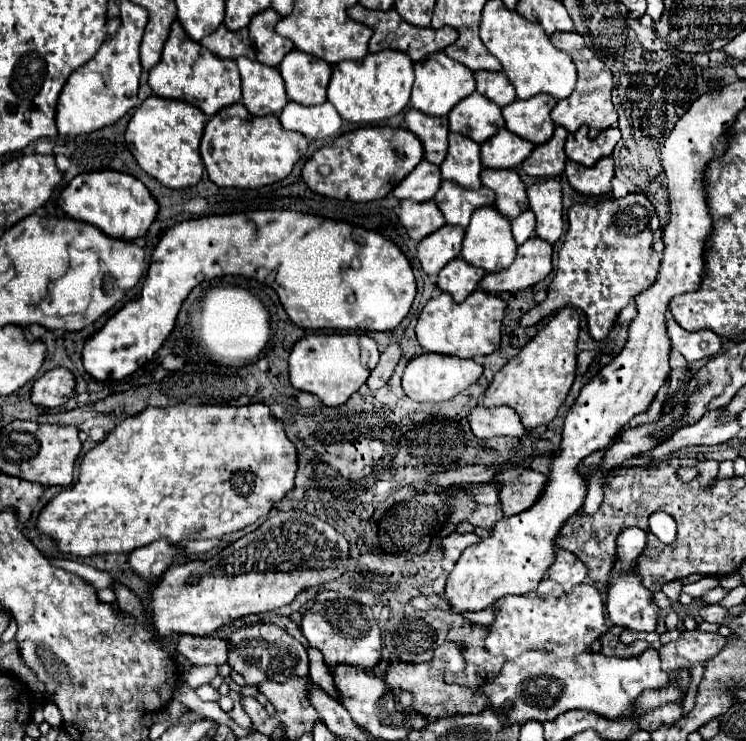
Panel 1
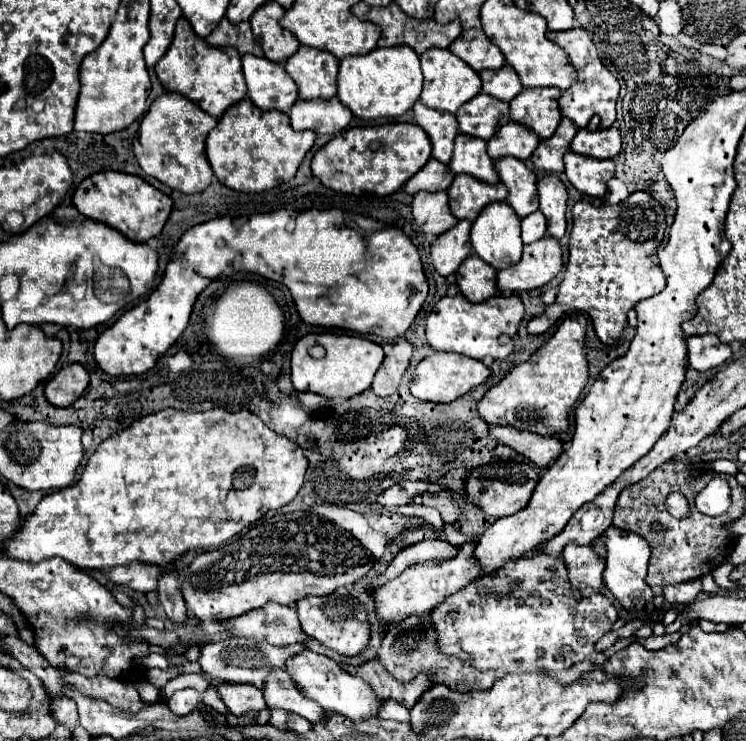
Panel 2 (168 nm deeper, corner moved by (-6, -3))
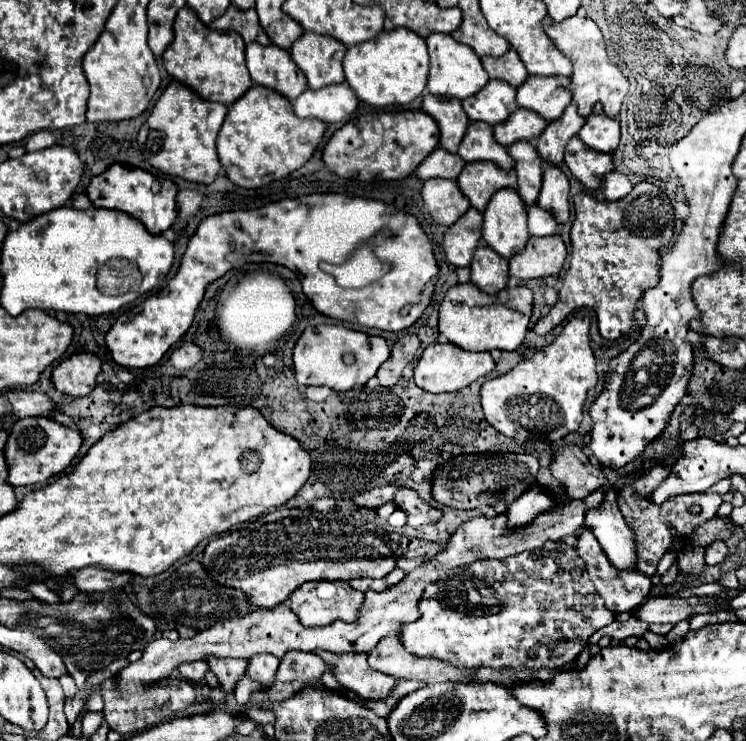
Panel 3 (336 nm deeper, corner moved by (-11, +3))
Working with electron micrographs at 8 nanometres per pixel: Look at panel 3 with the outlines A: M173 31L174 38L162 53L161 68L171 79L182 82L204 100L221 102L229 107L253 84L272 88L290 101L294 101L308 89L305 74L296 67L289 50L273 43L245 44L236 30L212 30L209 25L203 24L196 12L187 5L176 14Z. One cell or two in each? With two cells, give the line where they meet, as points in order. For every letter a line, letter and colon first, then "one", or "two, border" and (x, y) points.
A: two, border (245, 44), (245, 64), (254, 83)

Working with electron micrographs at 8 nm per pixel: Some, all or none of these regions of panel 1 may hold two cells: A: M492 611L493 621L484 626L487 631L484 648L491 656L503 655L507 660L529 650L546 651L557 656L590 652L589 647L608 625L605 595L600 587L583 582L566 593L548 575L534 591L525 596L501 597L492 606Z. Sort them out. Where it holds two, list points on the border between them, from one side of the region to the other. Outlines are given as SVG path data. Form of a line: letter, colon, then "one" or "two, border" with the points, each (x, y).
A: one

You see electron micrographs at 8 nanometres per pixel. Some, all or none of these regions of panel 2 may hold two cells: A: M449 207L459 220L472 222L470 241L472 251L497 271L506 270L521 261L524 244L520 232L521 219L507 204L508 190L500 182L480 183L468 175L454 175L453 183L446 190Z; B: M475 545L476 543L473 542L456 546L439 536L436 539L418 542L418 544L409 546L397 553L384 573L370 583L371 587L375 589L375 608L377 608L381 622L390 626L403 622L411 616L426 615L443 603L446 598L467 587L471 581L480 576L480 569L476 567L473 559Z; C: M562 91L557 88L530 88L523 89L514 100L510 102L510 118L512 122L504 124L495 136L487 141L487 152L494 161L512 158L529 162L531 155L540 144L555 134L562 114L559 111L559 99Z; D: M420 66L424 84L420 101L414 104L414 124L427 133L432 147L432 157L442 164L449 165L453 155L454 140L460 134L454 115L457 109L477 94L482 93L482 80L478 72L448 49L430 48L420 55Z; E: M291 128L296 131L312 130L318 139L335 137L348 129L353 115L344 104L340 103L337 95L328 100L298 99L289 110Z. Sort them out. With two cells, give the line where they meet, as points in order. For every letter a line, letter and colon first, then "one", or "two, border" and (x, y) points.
A: two, border (505, 201), (489, 203), (472, 222)
B: two, border (459, 546), (458, 552), (450, 559), (410, 565), (375, 589)
C: two, border (512, 121), (528, 127), (539, 139)
D: two, border (419, 101), (433, 109), (450, 111), (453, 114)
E: one

